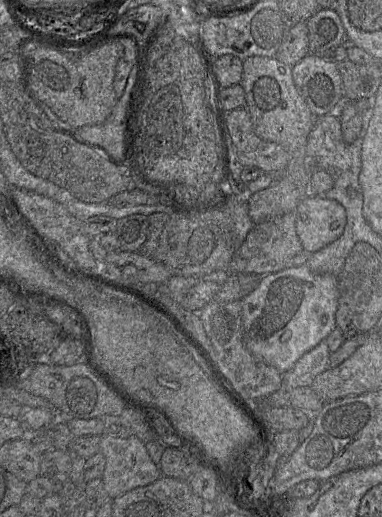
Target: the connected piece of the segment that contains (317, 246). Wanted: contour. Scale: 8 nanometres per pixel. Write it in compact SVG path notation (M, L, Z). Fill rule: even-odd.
M307 197L295 209L295 228L303 250L315 253L343 234L346 212L335 200Z

